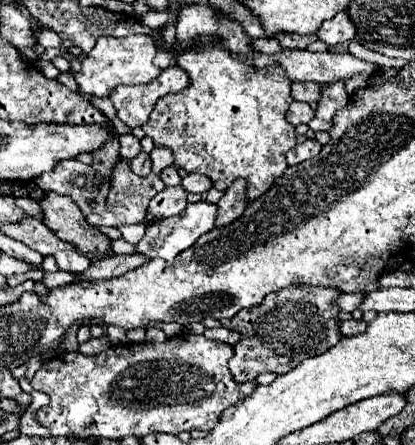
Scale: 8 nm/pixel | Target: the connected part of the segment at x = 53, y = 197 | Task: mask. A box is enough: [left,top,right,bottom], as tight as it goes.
[40,192,110,260]

